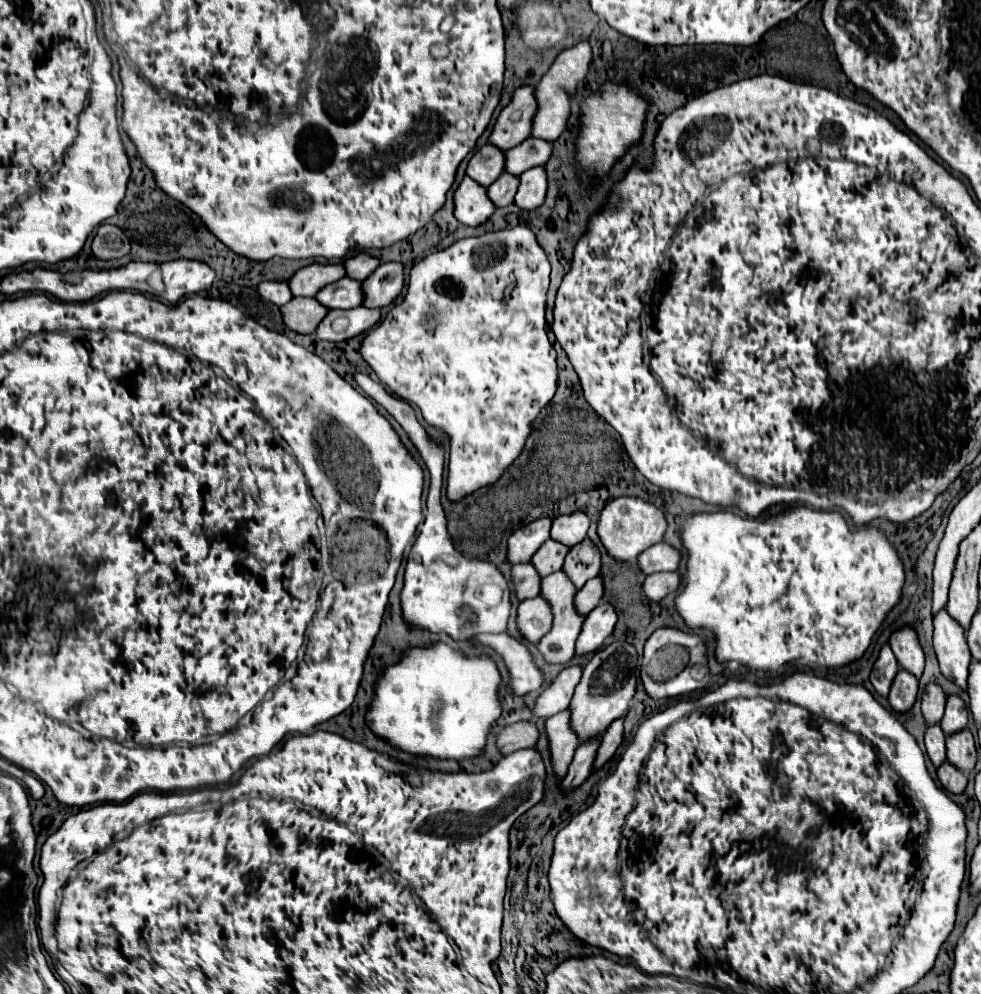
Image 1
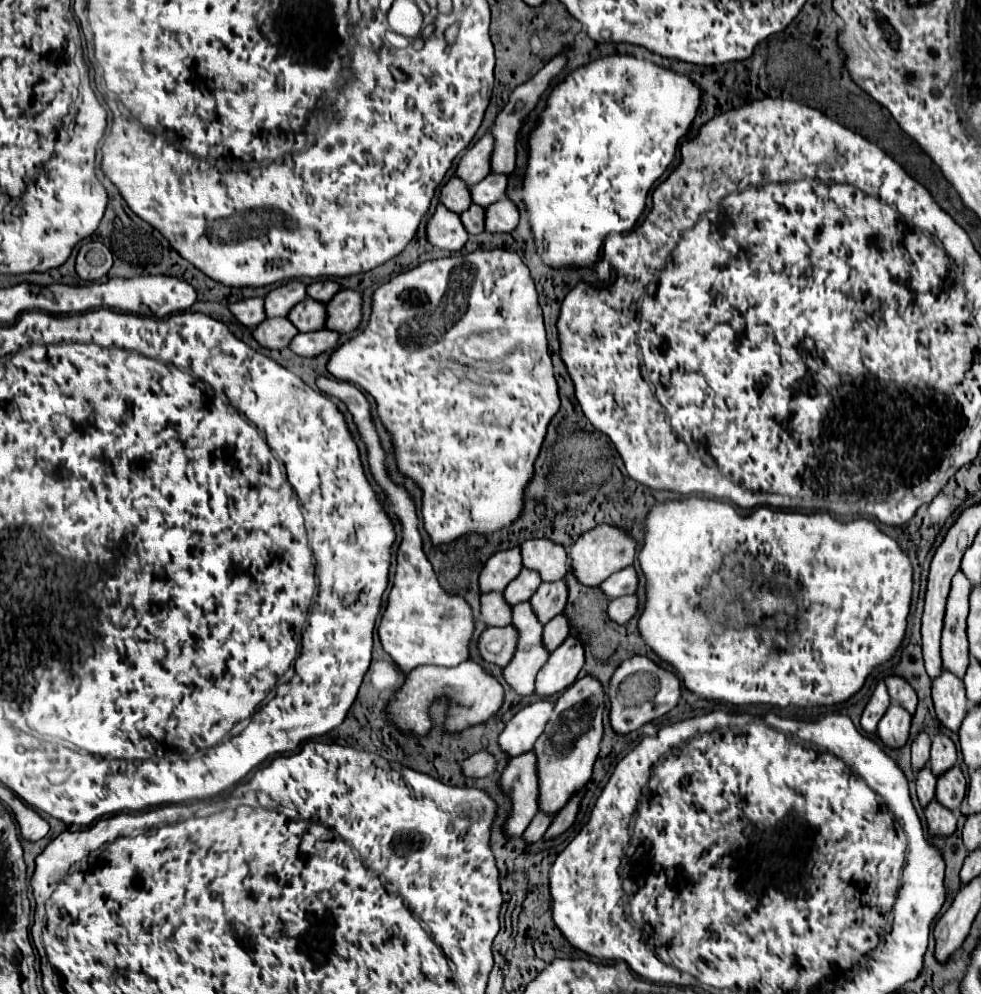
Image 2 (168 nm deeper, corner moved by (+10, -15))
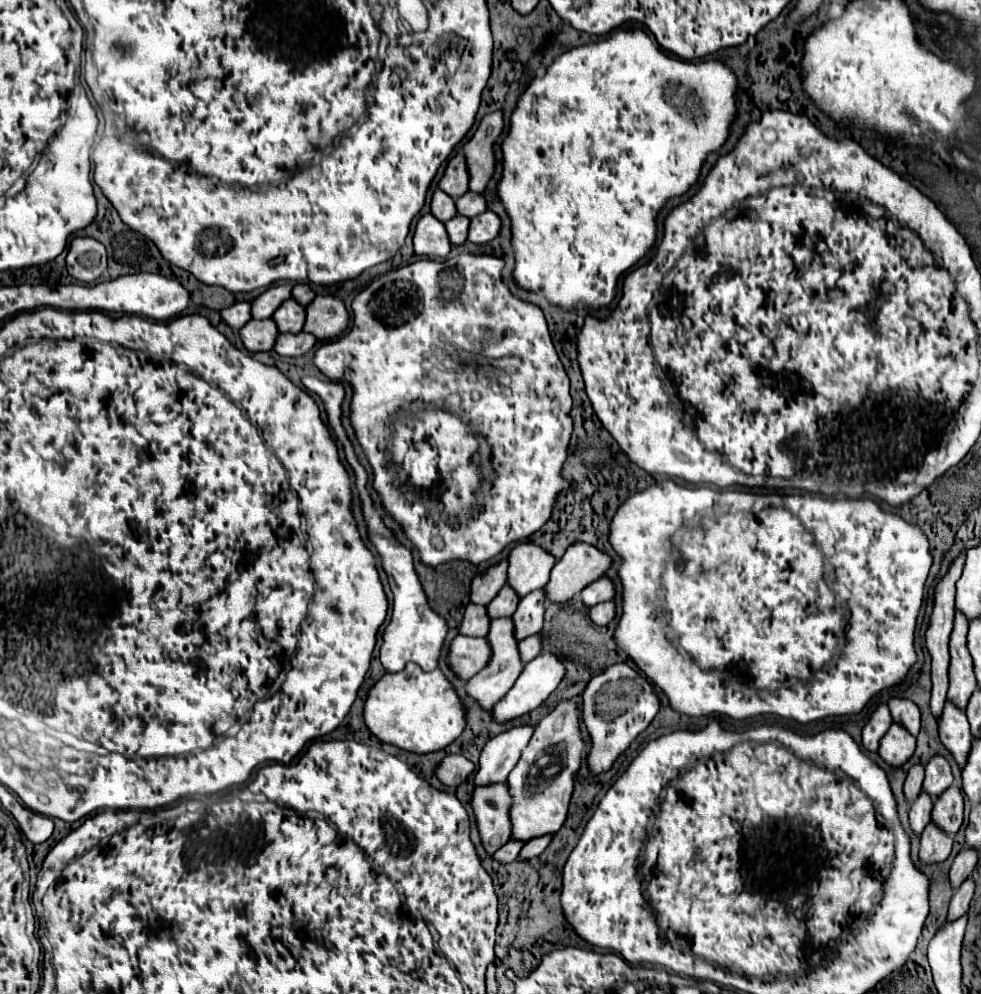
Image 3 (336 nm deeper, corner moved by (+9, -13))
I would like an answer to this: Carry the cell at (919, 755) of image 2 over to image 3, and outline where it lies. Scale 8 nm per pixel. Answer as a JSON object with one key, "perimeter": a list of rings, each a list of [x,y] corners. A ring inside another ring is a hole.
{"perimeter":[[[922,765],[912,767],[908,777],[906,777],[906,783],[904,783],[904,795],[906,795],[908,803],[912,803],[920,795],[922,781],[924,781],[924,767]]]}

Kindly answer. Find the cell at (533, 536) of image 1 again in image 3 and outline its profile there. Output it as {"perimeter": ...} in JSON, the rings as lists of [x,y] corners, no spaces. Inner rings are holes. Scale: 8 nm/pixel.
{"perimeter":[[[500,561],[492,565],[488,571],[476,575],[470,585],[470,601],[486,607],[506,585],[506,567],[508,567],[508,561]]]}

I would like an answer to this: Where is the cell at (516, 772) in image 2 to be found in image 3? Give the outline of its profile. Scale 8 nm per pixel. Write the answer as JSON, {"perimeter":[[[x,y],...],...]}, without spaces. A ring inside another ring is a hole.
{"perimeter":[[[506,783],[474,789],[472,793],[476,829],[488,855],[492,855],[510,841],[510,801],[512,799]]]}

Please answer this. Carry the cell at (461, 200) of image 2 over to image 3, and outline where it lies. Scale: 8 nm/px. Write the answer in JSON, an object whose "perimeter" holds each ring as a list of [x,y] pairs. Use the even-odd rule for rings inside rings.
{"perimeter":[[[436,189],[436,191],[434,191],[434,195],[432,195],[430,213],[432,213],[438,221],[446,223],[450,217],[454,217],[454,215],[456,215],[456,209],[454,209],[454,199],[452,199],[452,197],[448,197],[444,191]]]}

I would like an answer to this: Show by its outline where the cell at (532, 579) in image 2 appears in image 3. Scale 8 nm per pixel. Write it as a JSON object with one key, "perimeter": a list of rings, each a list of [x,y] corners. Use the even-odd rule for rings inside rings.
{"perimeter":[[[502,587],[500,593],[490,601],[488,609],[488,617],[490,619],[498,619],[498,617],[510,617],[518,605],[518,595],[510,589],[510,587]]]}

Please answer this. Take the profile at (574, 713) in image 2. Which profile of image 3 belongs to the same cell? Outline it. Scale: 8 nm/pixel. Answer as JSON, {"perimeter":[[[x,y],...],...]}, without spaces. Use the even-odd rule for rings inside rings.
{"perimeter":[[[572,701],[558,703],[558,707],[538,723],[516,769],[508,775],[506,785],[512,797],[512,839],[530,841],[534,837],[552,835],[562,827],[572,797],[574,775],[584,759],[584,741],[580,737],[578,719],[580,713]]]}

